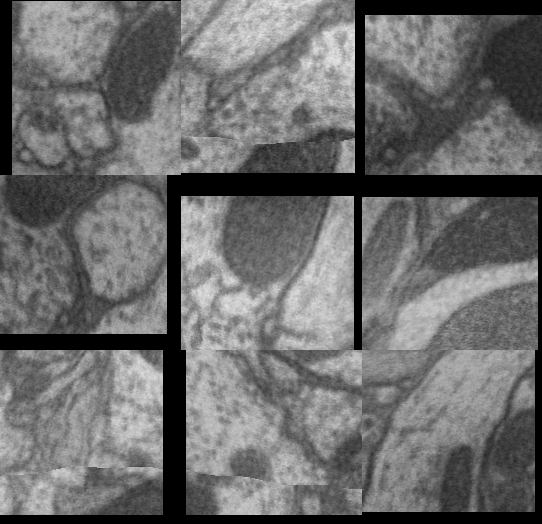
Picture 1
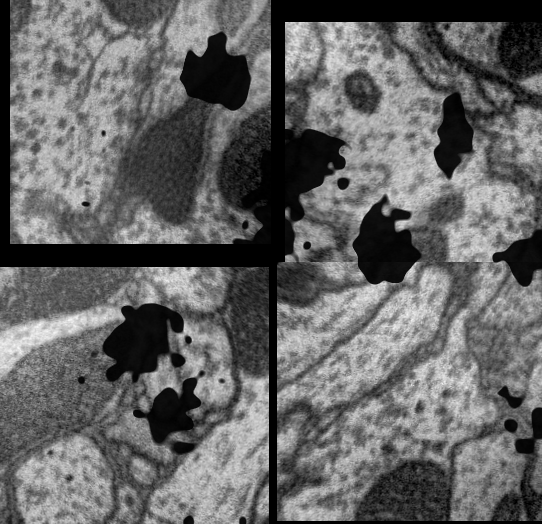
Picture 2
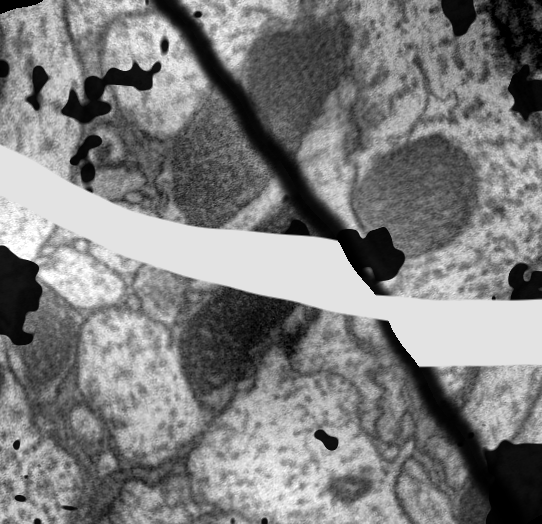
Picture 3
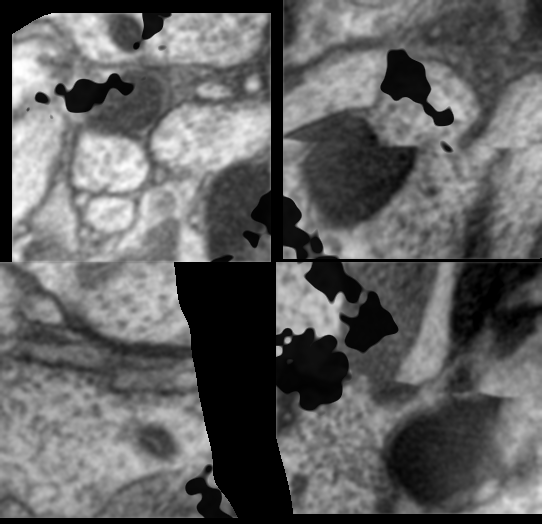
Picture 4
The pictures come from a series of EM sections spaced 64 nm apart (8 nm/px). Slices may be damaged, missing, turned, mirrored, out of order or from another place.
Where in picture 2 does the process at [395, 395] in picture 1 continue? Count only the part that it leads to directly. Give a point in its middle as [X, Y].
[142, 471]

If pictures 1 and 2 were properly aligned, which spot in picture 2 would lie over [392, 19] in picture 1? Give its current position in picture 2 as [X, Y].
[55, 145]

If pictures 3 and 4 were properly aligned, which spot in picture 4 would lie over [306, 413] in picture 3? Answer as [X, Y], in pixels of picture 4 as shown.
[53, 472]

